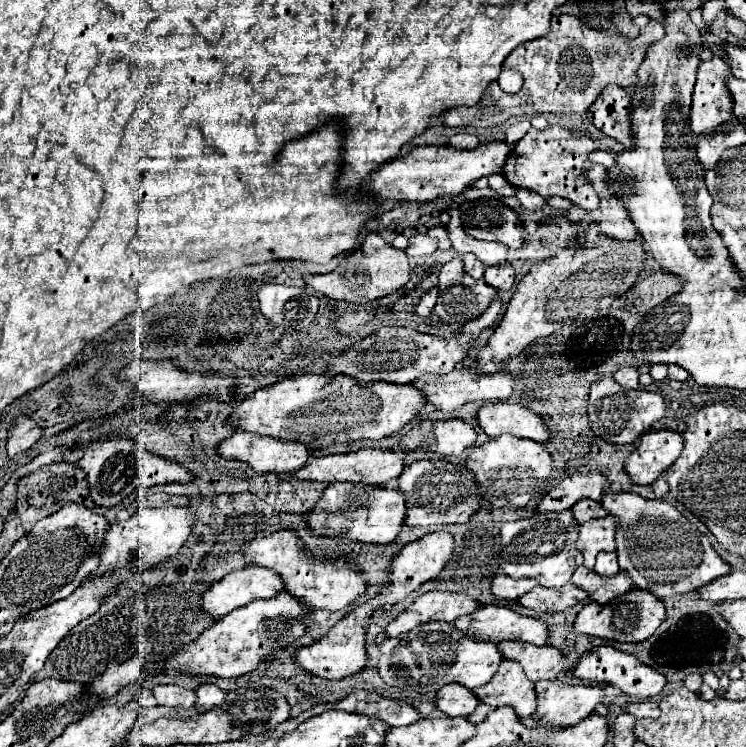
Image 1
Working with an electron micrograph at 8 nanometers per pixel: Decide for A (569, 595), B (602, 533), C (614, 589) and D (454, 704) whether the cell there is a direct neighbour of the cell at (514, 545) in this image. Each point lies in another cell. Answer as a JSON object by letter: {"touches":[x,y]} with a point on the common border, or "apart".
{"A":{"touches":[553,587]},"B":{"touches":[576,545]},"C":{"touches":[575,571]},"D":"apart"}

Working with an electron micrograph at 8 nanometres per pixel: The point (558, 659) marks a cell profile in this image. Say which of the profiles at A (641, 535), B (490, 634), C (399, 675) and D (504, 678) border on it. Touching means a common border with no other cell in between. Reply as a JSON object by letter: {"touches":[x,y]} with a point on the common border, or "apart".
{"A":"apart","B":{"touches":[522,640]},"C":{"touches":[500,651]},"D":{"touches":[522,667]}}

